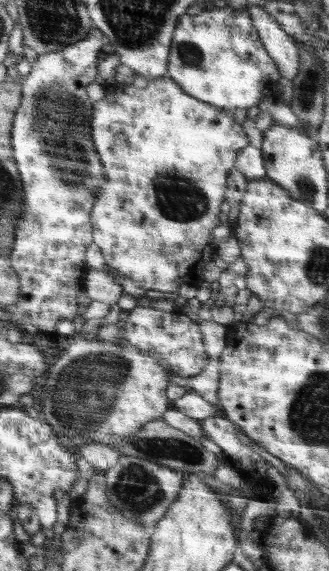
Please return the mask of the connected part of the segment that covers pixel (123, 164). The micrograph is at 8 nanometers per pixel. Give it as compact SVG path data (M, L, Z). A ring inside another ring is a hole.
M159 76L148 80L144 87L127 85L122 92L116 91L114 94L106 95L104 99L93 102L90 132L105 178L100 188L101 191L96 194L96 204L92 208L90 218L93 243L100 247L105 264L116 269L123 276L132 278L138 287L146 291L159 290L176 293L183 284L198 287L205 280L204 268L216 262L216 246L213 244L212 231L221 225L218 215L221 213L220 206L225 202L228 173L234 166L237 152L246 148L250 143L242 125L234 121L232 113L186 94L170 77Z

